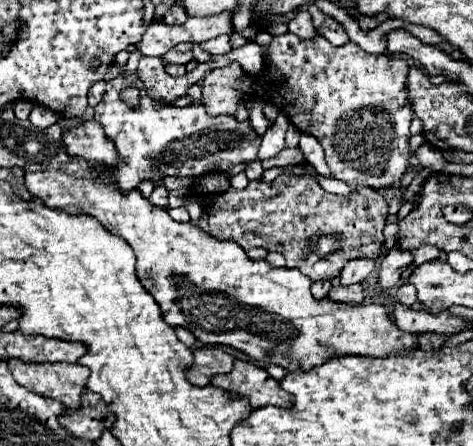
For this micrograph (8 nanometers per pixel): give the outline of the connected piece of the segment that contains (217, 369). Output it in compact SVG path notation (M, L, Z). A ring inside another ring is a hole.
M217 346L193 350L193 366L187 368L187 380L195 386L207 386L211 376L225 374L233 368L233 356Z

